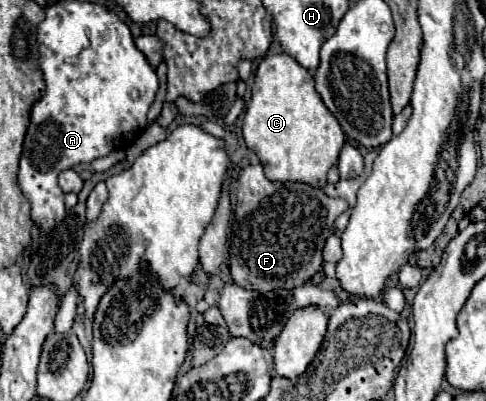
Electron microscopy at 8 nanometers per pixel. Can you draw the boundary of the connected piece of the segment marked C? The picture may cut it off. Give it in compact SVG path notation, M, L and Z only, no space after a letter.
M267 55L255 71L251 101L243 117L243 139L259 157L267 179L301 181L313 187L327 183L327 171L339 159L345 135L315 93L315 81L291 55Z

